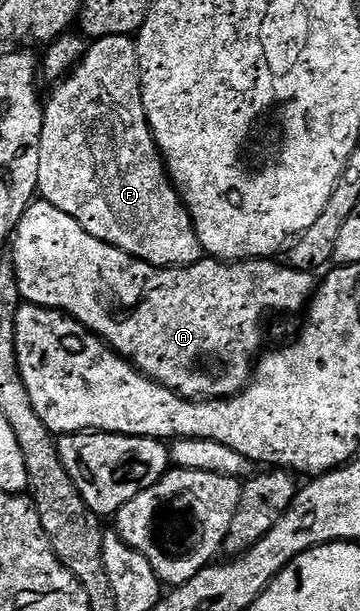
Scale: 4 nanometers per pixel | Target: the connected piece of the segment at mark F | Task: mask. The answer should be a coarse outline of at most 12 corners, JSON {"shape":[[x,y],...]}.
{"shape":[[109,35],[45,100],[37,194],[153,267],[203,258]]}

